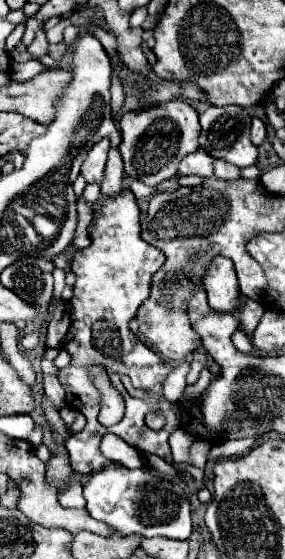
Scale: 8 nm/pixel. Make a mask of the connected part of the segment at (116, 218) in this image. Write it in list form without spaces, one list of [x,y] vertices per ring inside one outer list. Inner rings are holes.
[[[121,188],[119,194],[109,196],[99,208],[97,220],[89,230],[91,246],[79,250],[71,262],[71,270],[77,276],[75,294],[69,300],[73,324],[63,340],[63,348],[71,354],[71,364],[59,372],[59,382],[65,388],[67,406],[75,406],[75,410],[79,410],[87,418],[85,428],[69,438],[71,466],[73,470],[83,474],[91,474],[109,466],[111,460],[103,458],[103,454],[99,452],[99,442],[105,432],[121,436],[127,444],[135,446],[141,452],[157,454],[163,460],[171,462],[171,448],[167,444],[167,438],[173,430],[179,428],[179,406],[167,402],[161,392],[161,384],[173,368],[153,350],[149,350],[141,340],[137,340],[133,332],[129,332],[129,320],[137,314],[141,302],[151,296],[151,278],[157,270],[161,270],[165,262],[165,254],[159,248],[143,242],[139,214],[141,210],[137,206],[137,198],[129,188]],[[89,364],[103,364],[113,386],[125,398],[125,416],[119,424],[111,428],[101,426],[97,420],[99,392],[93,388],[87,376]],[[123,376],[129,376],[135,388],[151,390],[153,396],[149,400],[129,396],[121,382]],[[147,412],[161,412],[165,416],[165,426],[161,430],[151,430],[145,424]]]

